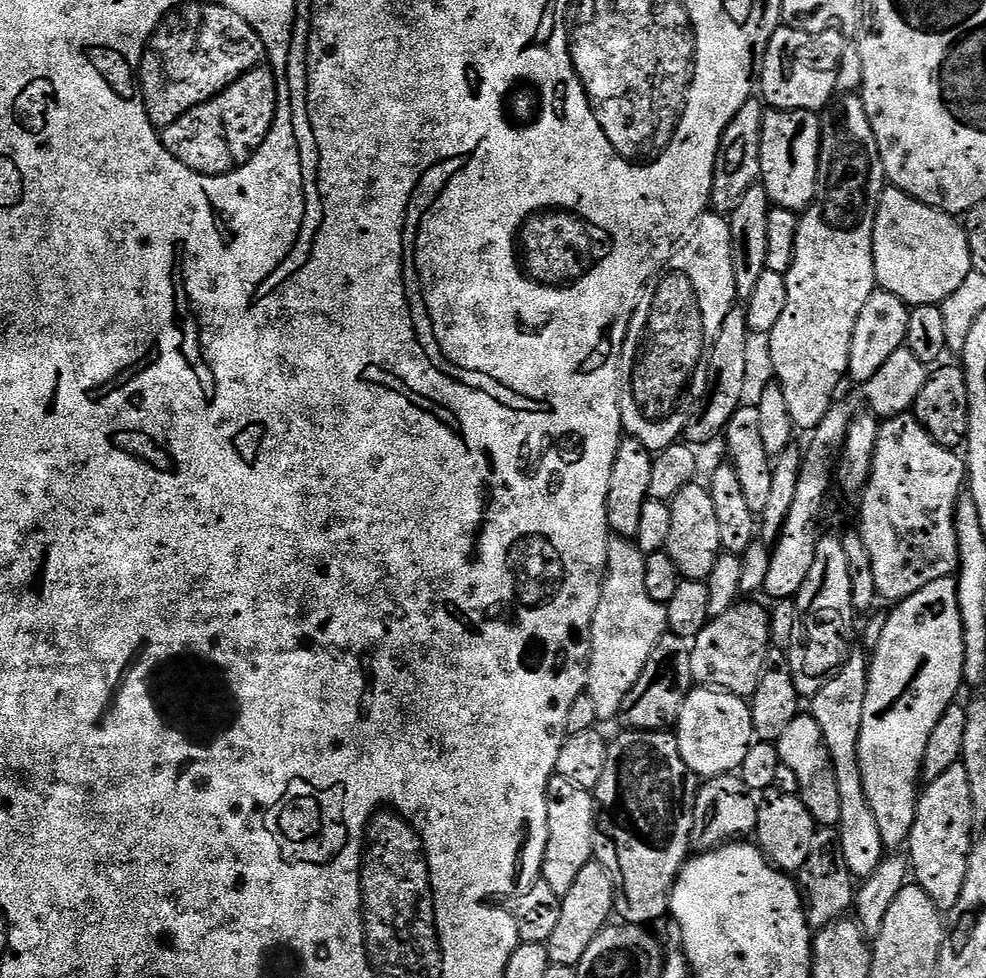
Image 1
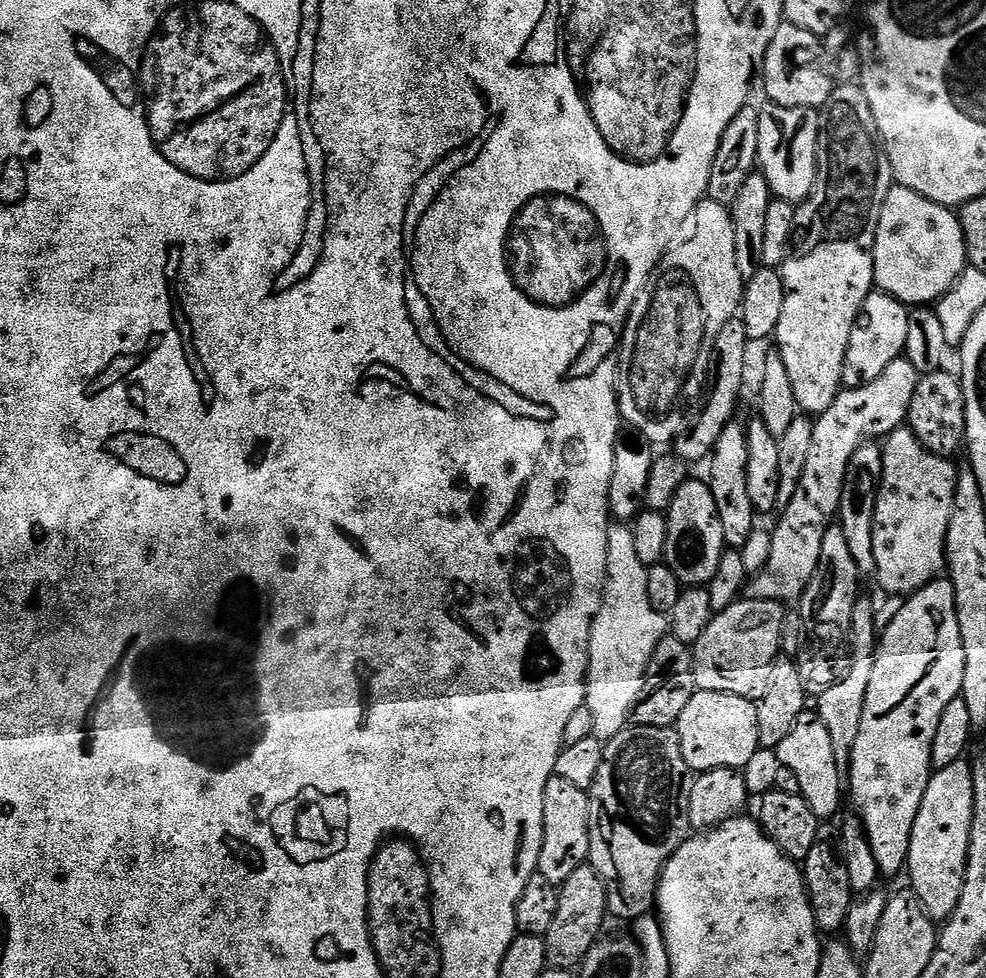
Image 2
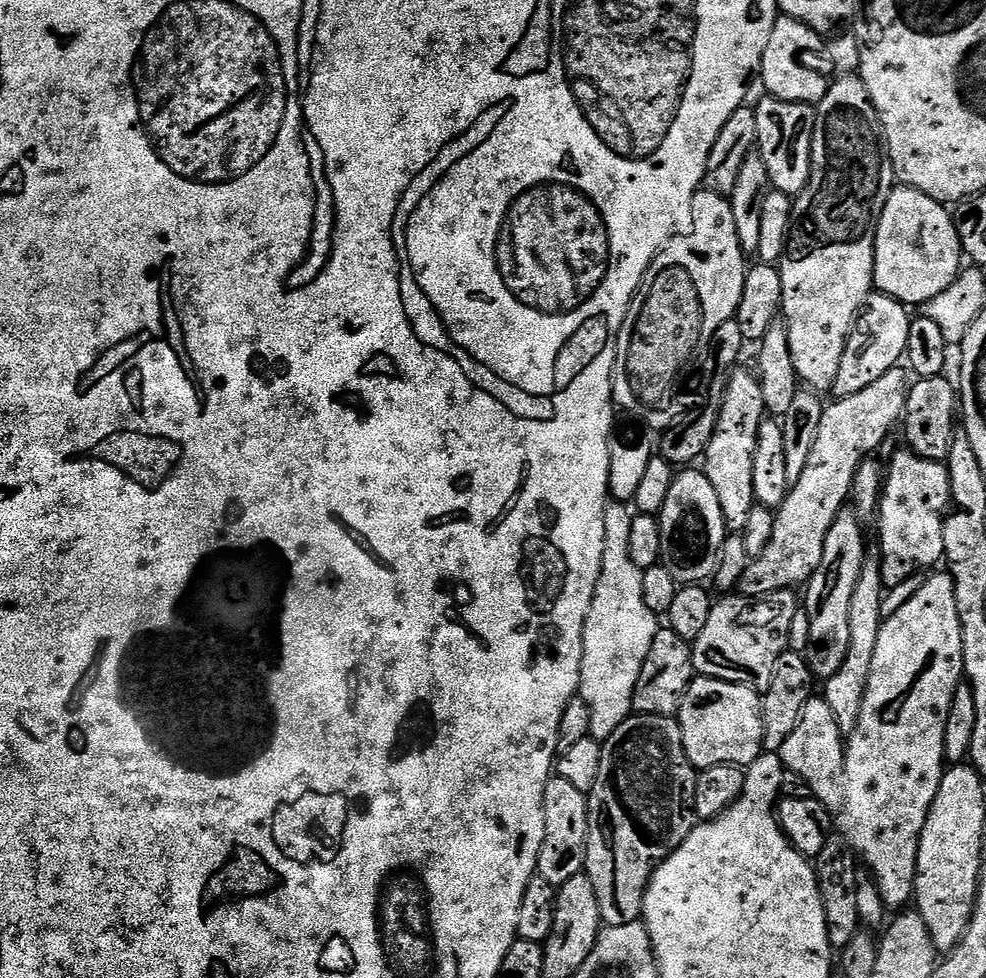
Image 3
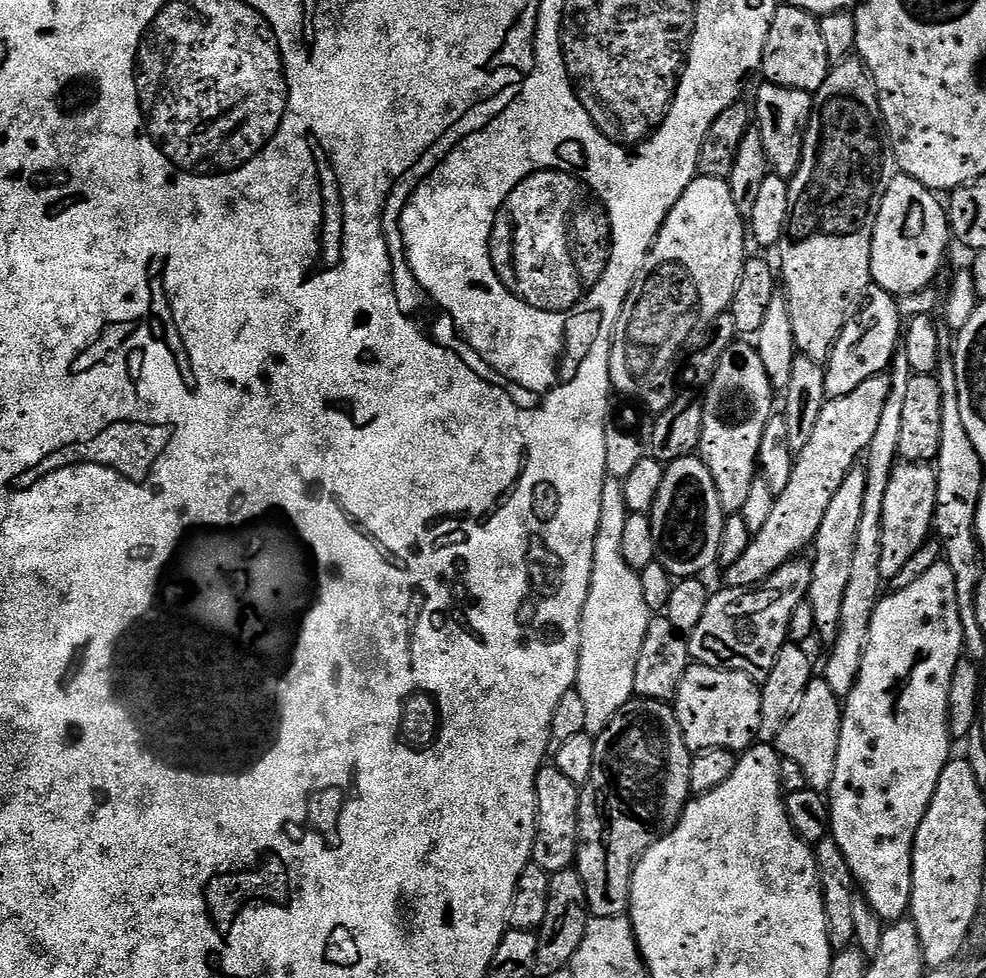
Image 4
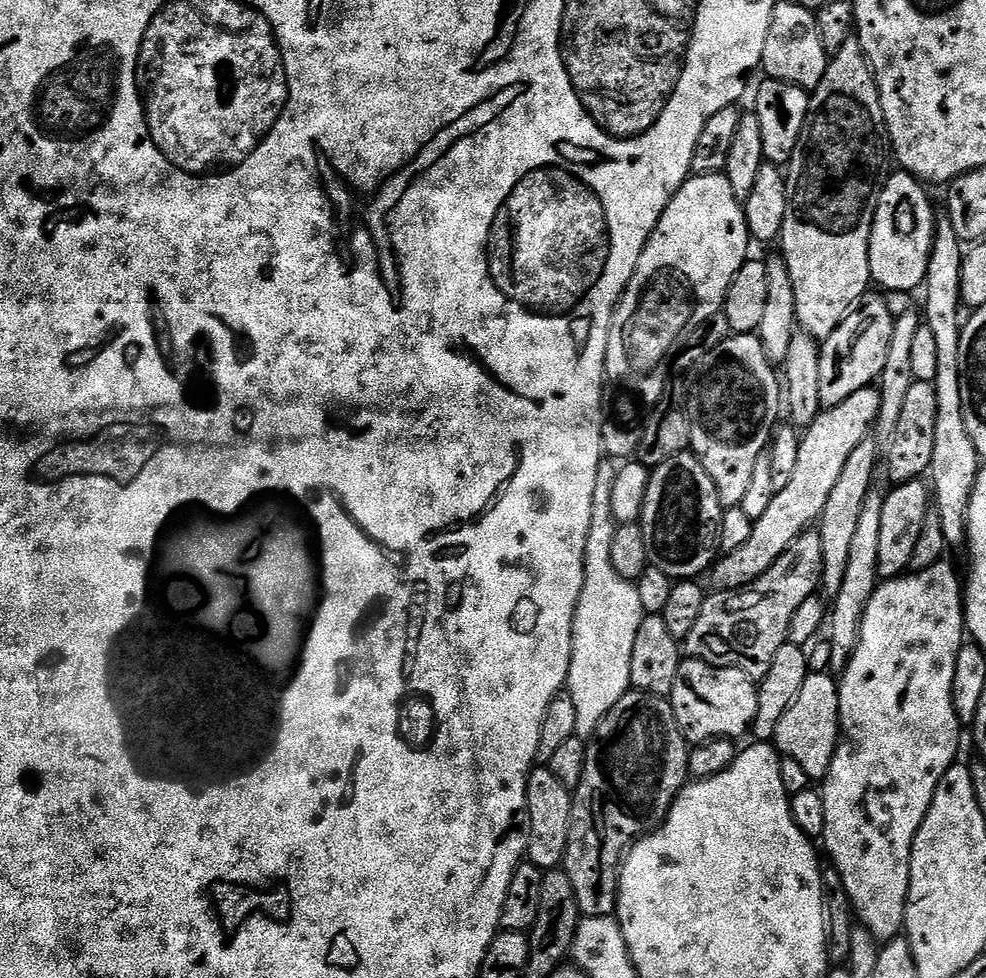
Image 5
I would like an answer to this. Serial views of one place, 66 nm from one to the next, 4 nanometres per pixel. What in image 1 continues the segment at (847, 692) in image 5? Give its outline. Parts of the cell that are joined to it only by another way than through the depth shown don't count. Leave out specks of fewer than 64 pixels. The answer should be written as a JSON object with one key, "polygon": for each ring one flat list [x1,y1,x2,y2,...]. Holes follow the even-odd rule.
{"polygon":[[949,578,947,580,939,580,938,582,930,582,930,586,922,586,922,590,918,590,918,594,914,594,910,598,899,601,895,605,896,609,888,612,888,621,886,628,879,634,875,641,876,653,871,653,870,667,868,670,868,689,866,690,866,706,862,716,862,730,860,731,860,741,858,742,858,760,860,769,862,770,863,786,866,790,866,798,870,802,870,808,874,810,874,816,878,818,878,832,882,834,882,842,885,849,900,850,907,845,908,835,912,833,912,827,916,821,916,803,920,801,922,791,922,773,924,770,924,757,928,754,928,743,930,742,930,734,934,734,934,726,938,726,938,722,946,714,946,710,950,705,957,703,956,696,962,689,964,684,963,666,964,655,966,654,966,646,963,640,963,620,962,614,959,612,958,594,956,593,957,581]]}

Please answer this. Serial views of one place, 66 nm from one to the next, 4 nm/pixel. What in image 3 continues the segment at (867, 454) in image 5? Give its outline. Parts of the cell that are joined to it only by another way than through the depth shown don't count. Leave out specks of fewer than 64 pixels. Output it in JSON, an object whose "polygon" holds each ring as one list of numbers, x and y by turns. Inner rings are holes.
{"polygon":[[841,510,837,517,832,520,832,525,828,527,826,542,822,546,822,562,818,562,818,570,808,579,806,591,802,596,802,606,810,618,810,638,808,648,803,652,804,661,810,666,813,677,817,681,829,680,838,666,845,661,846,650,850,644,850,598,854,598,854,586,858,586,858,574,864,565,864,545,863,529,860,520,857,519,855,511]]}

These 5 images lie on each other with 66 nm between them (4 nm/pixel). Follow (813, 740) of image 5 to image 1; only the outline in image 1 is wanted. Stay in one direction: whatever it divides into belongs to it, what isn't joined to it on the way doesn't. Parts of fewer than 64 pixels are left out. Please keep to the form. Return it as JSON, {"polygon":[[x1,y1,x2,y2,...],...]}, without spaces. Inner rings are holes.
{"polygon":[[811,714,796,716,794,722,790,722,790,726,786,726,786,730,775,741,775,745,780,762,794,770,800,783,798,795,816,819,817,825,821,829,835,829,842,818,842,806,838,796,838,782,832,771,832,761,819,722]]}

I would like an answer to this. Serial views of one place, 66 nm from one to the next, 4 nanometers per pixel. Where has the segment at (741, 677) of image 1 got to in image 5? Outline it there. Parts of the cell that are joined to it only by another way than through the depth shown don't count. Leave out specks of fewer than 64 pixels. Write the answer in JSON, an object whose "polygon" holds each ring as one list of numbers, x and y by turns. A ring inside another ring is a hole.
{"polygon":[[807,530,789,545,788,549,778,557,749,588,740,588,736,592,713,591,705,599,702,606,702,614,698,614,698,622,694,622,694,630,682,642,682,648,691,659,704,660,707,664,713,664,719,668,737,668,753,680,759,682,770,670,770,662,774,662,774,654,783,644,788,643,788,631,790,630,790,618,806,598,817,595,821,587,822,578,822,538,819,531]]}

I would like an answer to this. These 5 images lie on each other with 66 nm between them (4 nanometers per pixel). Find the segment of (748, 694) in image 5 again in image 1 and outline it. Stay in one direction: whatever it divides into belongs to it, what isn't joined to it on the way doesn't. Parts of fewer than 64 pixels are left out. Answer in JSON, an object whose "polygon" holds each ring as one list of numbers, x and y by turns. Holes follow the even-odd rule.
{"polygon":[[696,686,689,692,686,702,674,725,676,741,680,747,682,758,686,762,689,773,700,775,700,778,726,776,745,767,754,743,752,727,752,709,749,701,735,692,726,692,711,686]]}

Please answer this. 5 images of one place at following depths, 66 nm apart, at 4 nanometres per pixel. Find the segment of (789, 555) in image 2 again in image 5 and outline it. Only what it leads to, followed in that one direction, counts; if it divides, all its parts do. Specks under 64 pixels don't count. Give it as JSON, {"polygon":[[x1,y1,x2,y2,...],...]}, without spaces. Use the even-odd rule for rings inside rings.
{"polygon":[[869,386,850,394,850,398,836,407,827,408,816,416,815,422,805,429,799,446,794,475,786,484,786,489,777,492,770,502,769,509,762,518,755,521,752,537,732,552,724,552,710,569,710,577,715,587,722,592,736,592,748,588,770,570,770,566,780,557,789,545,793,544,802,532,807,531,820,519,830,490,838,482,842,469,850,454,869,437,881,408,880,389]]}

